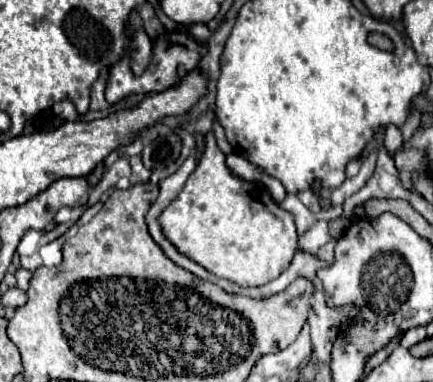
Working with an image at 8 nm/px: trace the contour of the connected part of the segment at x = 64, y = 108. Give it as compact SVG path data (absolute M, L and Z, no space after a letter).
M63 100L55 108L59 108L59 116L63 120L77 120L79 118L79 114L77 114L77 110L75 110L75 106L73 106L71 100Z

